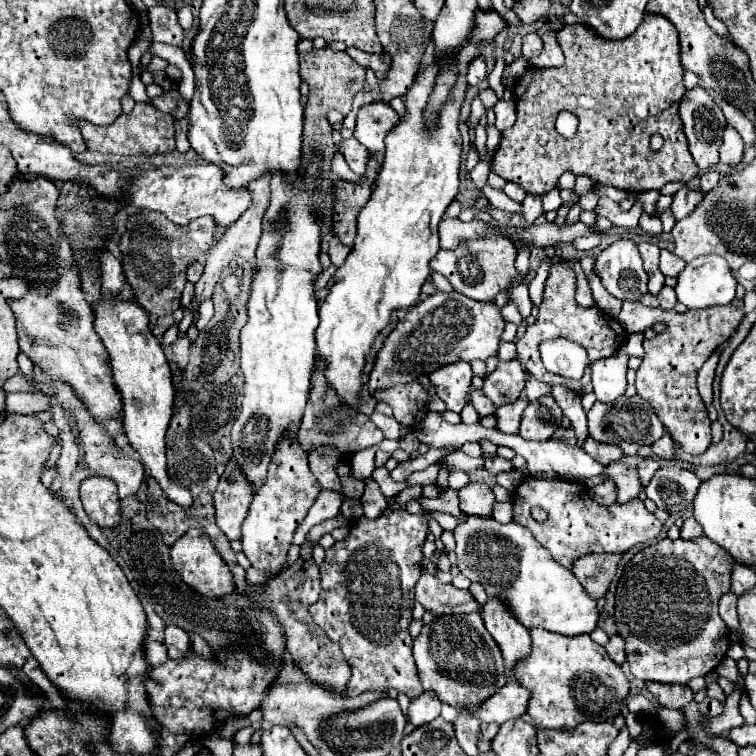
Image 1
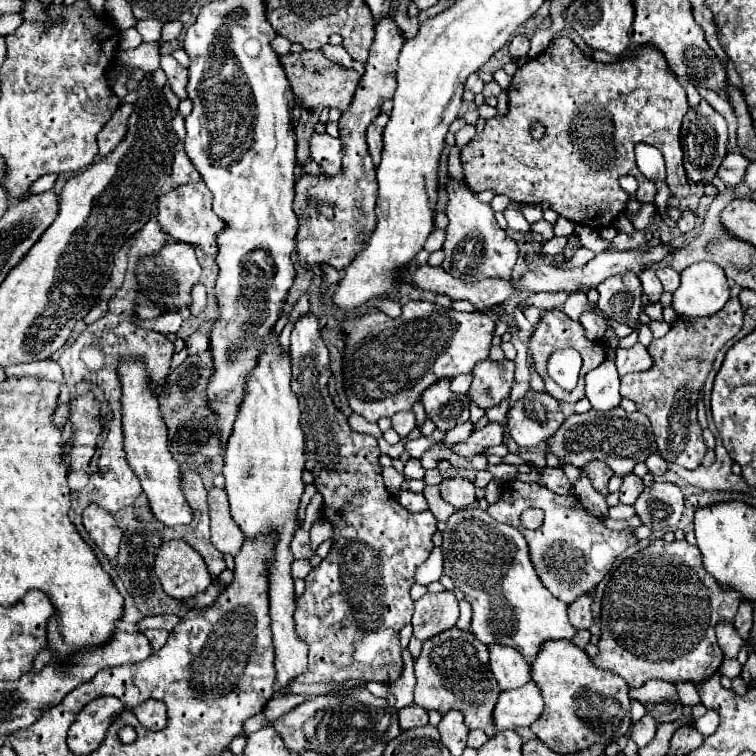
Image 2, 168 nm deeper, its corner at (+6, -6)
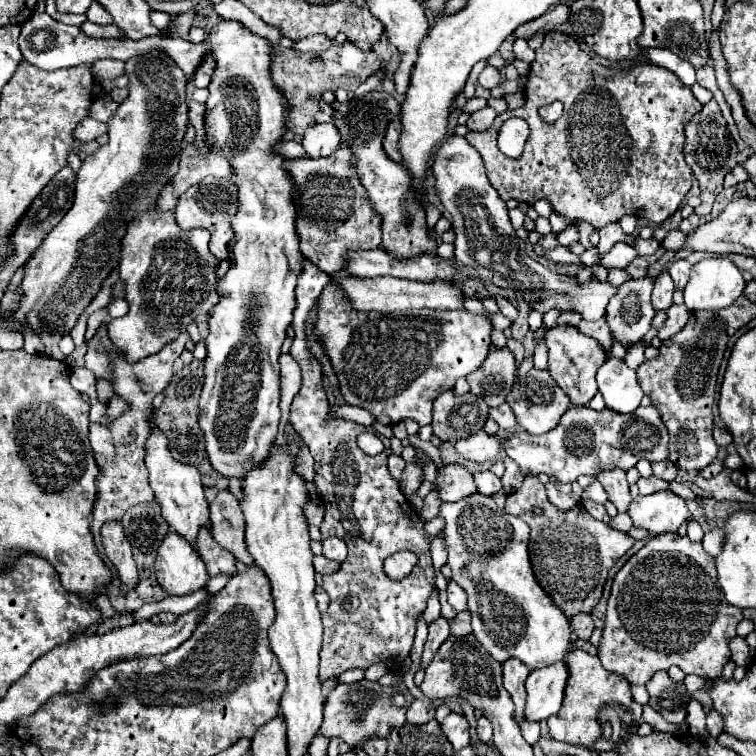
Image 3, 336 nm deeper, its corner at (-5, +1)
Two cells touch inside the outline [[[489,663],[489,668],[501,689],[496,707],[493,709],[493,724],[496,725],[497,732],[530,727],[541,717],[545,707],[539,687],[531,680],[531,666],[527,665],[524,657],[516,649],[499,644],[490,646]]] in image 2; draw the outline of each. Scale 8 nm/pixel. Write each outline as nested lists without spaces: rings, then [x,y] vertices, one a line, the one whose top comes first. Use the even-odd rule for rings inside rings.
[[[491,645],[489,663],[501,692],[516,689],[531,680],[531,666],[528,666],[524,657],[512,647]]]
[[[534,680],[525,685],[500,692],[493,709],[493,724],[497,732],[530,727],[541,717],[545,704]]]

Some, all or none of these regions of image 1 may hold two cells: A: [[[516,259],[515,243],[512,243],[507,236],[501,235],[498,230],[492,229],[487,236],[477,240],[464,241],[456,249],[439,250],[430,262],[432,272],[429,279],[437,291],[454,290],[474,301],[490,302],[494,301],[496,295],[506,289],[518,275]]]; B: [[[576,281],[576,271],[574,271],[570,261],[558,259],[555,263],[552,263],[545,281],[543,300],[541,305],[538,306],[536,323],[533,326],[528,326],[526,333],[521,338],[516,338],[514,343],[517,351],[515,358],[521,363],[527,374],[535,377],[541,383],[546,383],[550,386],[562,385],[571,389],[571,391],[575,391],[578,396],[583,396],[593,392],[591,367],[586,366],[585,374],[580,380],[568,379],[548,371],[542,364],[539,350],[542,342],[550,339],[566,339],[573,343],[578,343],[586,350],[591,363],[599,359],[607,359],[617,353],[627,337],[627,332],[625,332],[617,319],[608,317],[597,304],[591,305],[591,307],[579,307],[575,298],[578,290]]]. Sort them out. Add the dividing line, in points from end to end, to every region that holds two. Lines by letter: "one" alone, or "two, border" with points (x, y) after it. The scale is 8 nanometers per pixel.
A: two, border (432, 270), (440, 272), (453, 289)
B: one

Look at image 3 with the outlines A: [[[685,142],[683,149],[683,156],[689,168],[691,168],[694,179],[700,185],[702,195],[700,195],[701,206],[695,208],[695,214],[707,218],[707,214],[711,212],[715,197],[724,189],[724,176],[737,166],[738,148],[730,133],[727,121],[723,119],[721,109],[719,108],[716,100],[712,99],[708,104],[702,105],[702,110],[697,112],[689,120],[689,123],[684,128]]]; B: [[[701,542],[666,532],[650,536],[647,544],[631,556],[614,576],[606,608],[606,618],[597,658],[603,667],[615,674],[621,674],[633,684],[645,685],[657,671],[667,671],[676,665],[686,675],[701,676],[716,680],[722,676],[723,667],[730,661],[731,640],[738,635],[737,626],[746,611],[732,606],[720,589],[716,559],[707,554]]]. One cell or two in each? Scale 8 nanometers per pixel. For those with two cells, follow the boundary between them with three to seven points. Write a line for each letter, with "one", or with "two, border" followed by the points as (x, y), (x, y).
A: one
B: one

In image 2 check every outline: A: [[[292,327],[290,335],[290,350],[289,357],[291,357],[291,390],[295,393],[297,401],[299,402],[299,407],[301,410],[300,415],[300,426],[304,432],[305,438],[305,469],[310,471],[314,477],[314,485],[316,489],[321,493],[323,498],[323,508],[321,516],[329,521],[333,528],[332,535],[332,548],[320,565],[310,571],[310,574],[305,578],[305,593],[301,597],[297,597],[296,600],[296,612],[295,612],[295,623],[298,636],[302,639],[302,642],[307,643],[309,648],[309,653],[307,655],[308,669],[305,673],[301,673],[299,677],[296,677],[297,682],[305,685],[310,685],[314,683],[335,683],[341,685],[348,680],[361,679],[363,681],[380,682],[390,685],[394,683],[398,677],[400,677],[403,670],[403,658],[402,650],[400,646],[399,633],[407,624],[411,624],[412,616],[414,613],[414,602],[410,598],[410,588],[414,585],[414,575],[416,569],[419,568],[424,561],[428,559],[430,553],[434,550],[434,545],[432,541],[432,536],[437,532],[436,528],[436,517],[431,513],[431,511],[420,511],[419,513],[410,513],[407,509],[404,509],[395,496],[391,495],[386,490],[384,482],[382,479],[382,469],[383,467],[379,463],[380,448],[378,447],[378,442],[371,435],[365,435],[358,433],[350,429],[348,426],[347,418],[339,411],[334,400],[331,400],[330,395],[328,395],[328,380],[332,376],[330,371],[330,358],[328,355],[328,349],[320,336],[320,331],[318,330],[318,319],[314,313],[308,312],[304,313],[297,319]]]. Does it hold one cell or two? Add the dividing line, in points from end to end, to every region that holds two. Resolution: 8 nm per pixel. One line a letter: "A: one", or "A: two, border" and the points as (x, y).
A: one

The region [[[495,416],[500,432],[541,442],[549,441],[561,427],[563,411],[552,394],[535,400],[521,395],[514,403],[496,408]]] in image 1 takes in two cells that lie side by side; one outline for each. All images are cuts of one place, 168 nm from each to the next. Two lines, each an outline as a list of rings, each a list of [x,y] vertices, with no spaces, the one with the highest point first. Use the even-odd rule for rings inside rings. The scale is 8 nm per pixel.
[[[552,394],[531,400],[523,411],[518,435],[527,441],[549,441],[556,429],[561,427],[562,418],[562,408]]]
[[[521,395],[514,403],[496,408],[495,416],[497,420],[497,430],[511,435],[518,434],[523,411],[528,408],[530,402],[531,400],[527,398],[527,396]]]

